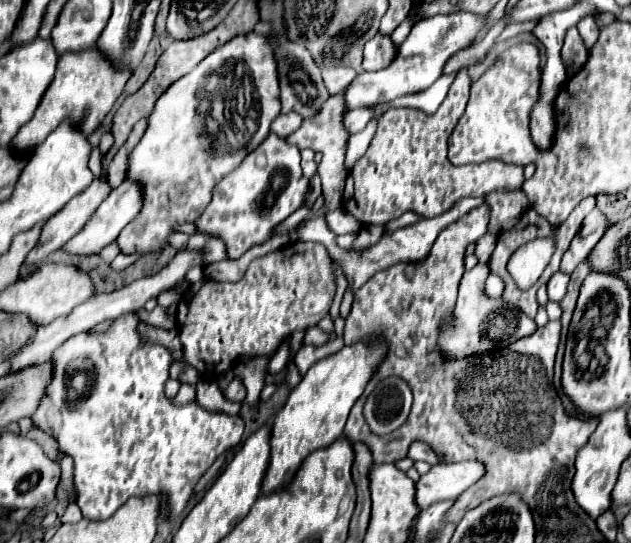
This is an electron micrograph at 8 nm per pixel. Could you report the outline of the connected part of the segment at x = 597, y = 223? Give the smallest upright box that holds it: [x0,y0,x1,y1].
[561,209,605,275]

